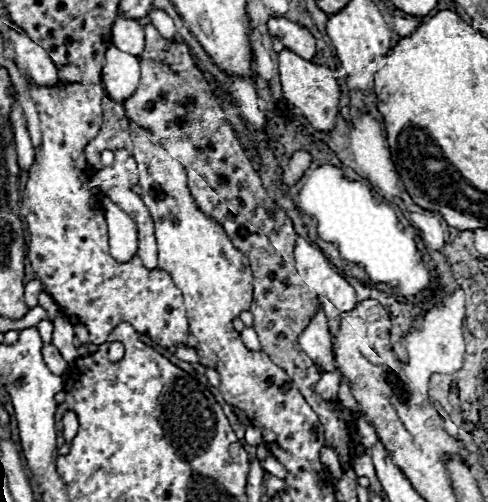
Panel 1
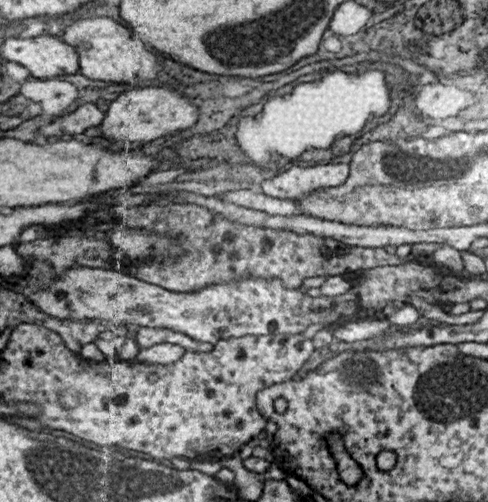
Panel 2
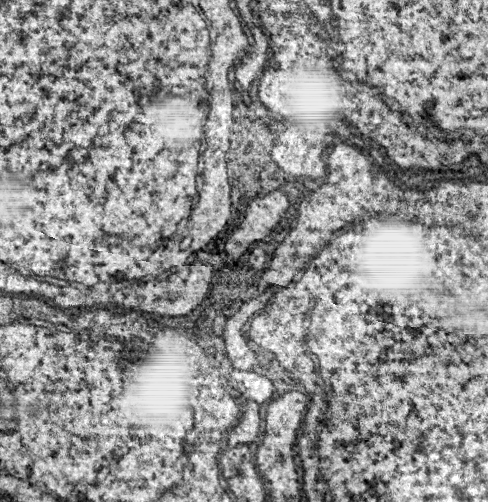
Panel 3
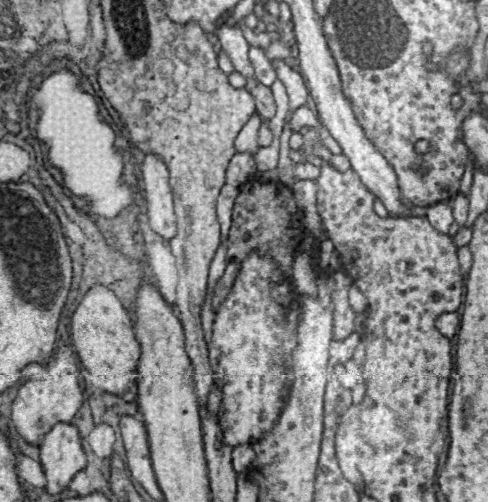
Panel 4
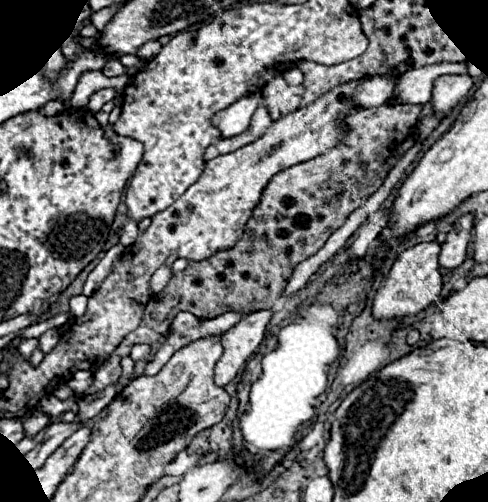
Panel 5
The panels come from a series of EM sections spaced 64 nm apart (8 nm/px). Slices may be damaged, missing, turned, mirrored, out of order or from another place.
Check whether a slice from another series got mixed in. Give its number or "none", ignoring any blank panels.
3

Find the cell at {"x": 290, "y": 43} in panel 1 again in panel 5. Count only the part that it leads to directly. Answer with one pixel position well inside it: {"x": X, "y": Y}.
{"x": 453, "y": 253}

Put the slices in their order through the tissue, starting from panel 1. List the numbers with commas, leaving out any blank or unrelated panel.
1, 5, 2, 4

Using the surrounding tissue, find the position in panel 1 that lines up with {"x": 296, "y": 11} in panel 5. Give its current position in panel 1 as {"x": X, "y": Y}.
{"x": 41, "y": 137}

